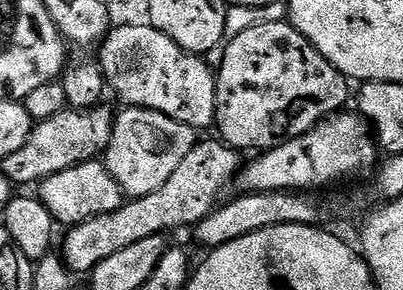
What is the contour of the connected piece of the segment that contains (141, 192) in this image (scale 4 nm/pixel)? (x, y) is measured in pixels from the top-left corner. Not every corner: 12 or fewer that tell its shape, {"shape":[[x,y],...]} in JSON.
{"shape":[[134,108],[116,117],[105,165],[144,198],[195,147],[190,126]]}

